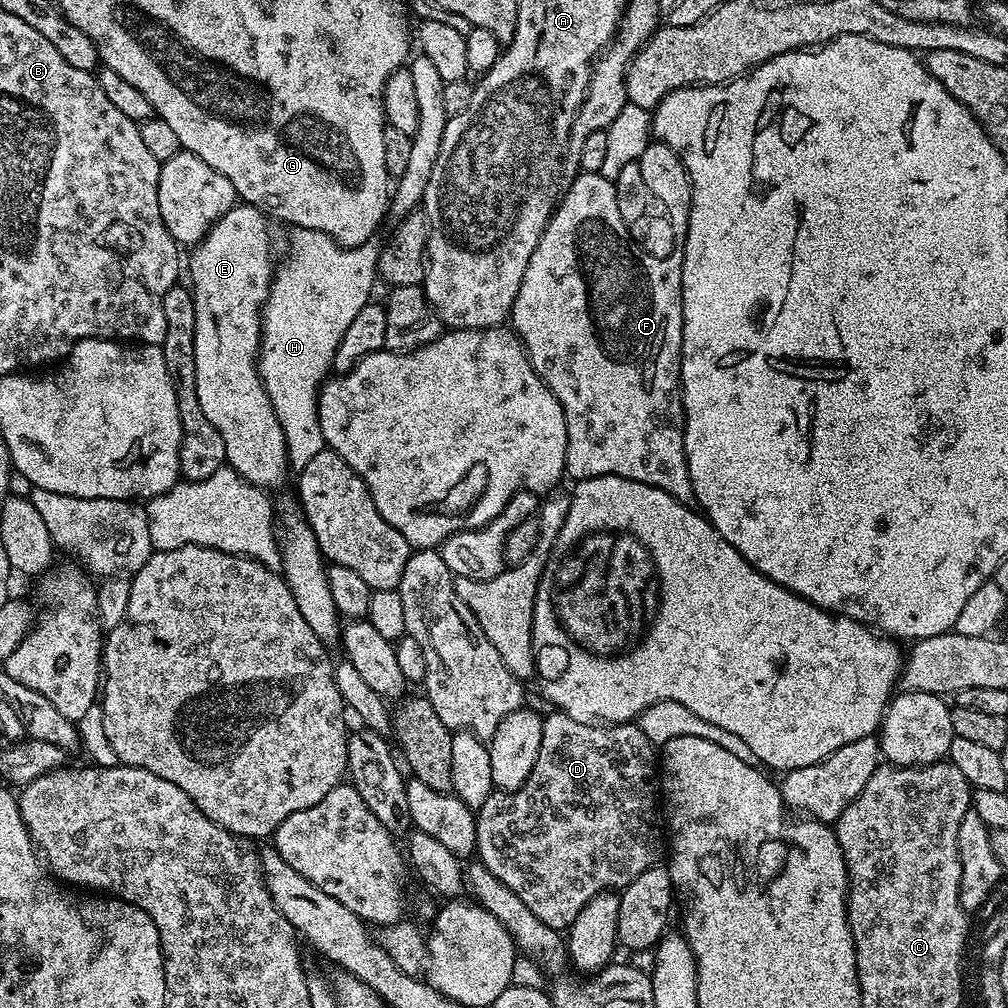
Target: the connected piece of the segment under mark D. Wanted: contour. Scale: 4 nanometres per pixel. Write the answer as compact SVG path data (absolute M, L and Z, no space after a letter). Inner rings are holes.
M553 710L544 716L542 750L538 750L538 762L534 762L534 770L530 770L530 778L526 778L526 782L517 792L493 791L488 802L475 813L475 818L477 826L475 851L478 853L479 863L485 864L499 880L506 882L506 886L510 886L510 890L514 890L514 894L518 894L518 898L522 898L522 902L526 902L531 912L538 914L538 918L542 918L546 926L567 930L571 928L574 918L578 918L582 906L590 902L590 898L594 898L600 892L627 888L630 882L634 882L634 878L638 878L638 874L642 874L647 868L657 867L665 855L666 832L658 815L657 749L642 732L639 723L583 724L570 718L565 712Z

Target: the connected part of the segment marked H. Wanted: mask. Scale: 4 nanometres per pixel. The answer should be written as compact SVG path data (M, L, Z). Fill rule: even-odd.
M293 227L289 232L292 233L288 236L284 265L275 269L268 301L262 306L258 367L264 389L274 406L274 414L278 414L278 422L286 438L288 463L299 470L310 462L310 458L314 458L314 454L325 451L316 399L320 397L320 385L333 371L334 354L338 350L338 342L342 342L342 334L346 334L358 310L373 299L372 287L378 284L376 263L381 245L371 239L353 248L343 248L337 240L318 230Z

